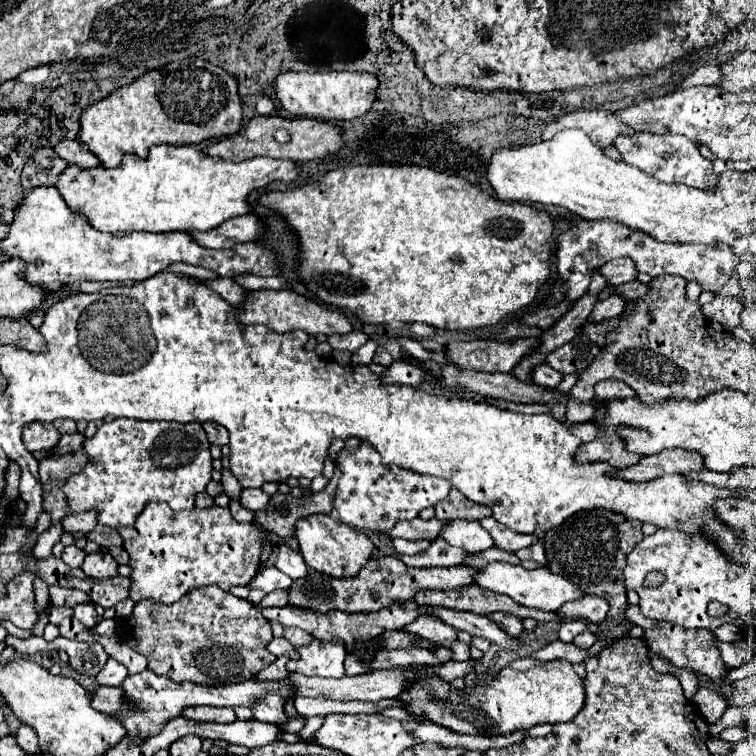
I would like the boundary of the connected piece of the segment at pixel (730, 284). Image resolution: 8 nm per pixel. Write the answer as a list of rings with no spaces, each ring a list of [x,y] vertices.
[[[735,275],[727,281],[727,285],[721,289],[719,295],[723,295],[723,297],[735,297],[735,299],[739,299],[743,303],[743,295],[739,295],[739,285],[737,285],[737,277]]]

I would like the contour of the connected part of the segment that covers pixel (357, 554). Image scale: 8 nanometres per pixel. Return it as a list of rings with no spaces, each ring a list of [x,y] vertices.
[[[309,515],[305,519],[299,519],[295,525],[295,535],[299,541],[299,553],[305,559],[307,567],[329,577],[355,577],[373,553],[373,543],[363,531],[335,521],[329,515]]]

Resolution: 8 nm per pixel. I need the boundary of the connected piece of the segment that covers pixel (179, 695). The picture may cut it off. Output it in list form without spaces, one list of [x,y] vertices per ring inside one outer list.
[[[145,669],[137,675],[129,675],[123,685],[123,695],[125,695],[125,709],[121,709],[119,713],[113,713],[111,717],[119,719],[125,729],[127,729],[127,737],[131,739],[133,745],[143,743],[145,739],[159,735],[161,729],[165,727],[165,723],[173,717],[179,717],[181,711],[185,707],[193,707],[193,705],[213,705],[213,707],[239,707],[245,705],[249,707],[251,703],[255,703],[259,697],[263,697],[265,693],[275,693],[281,695],[283,699],[293,699],[293,691],[291,685],[287,681],[267,681],[267,683],[255,683],[255,681],[243,681],[239,685],[227,685],[227,687],[203,687],[203,685],[195,685],[195,683],[173,683],[171,679],[163,677],[163,675],[155,675],[153,671]]]

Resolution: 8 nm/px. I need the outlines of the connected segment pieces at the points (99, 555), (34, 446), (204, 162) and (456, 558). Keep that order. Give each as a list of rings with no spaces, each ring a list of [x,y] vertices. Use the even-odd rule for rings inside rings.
[[[97,551],[93,555],[87,555],[83,561],[83,573],[95,579],[115,577],[117,575],[117,563],[107,551]]]
[[[29,423],[25,429],[23,429],[23,441],[25,441],[25,447],[33,453],[33,451],[51,451],[57,441],[61,439],[61,433],[55,431],[53,423]]]
[[[153,145],[145,159],[135,153],[125,153],[123,161],[115,169],[91,167],[79,169],[77,165],[69,165],[57,179],[57,191],[65,199],[67,207],[73,213],[79,213],[95,227],[97,231],[119,233],[119,231],[149,231],[149,233],[167,233],[167,231],[187,231],[199,229],[209,231],[219,227],[231,217],[239,217],[251,211],[247,203],[247,195],[251,191],[259,191],[273,181],[291,183],[299,175],[295,161],[291,159],[271,159],[271,157],[255,157],[247,161],[223,161],[217,157],[209,157],[199,151],[195,145]]]
[[[435,539],[427,551],[421,551],[417,555],[399,555],[405,565],[411,567],[453,567],[461,565],[467,557],[467,551],[451,547],[445,543],[445,539]]]

